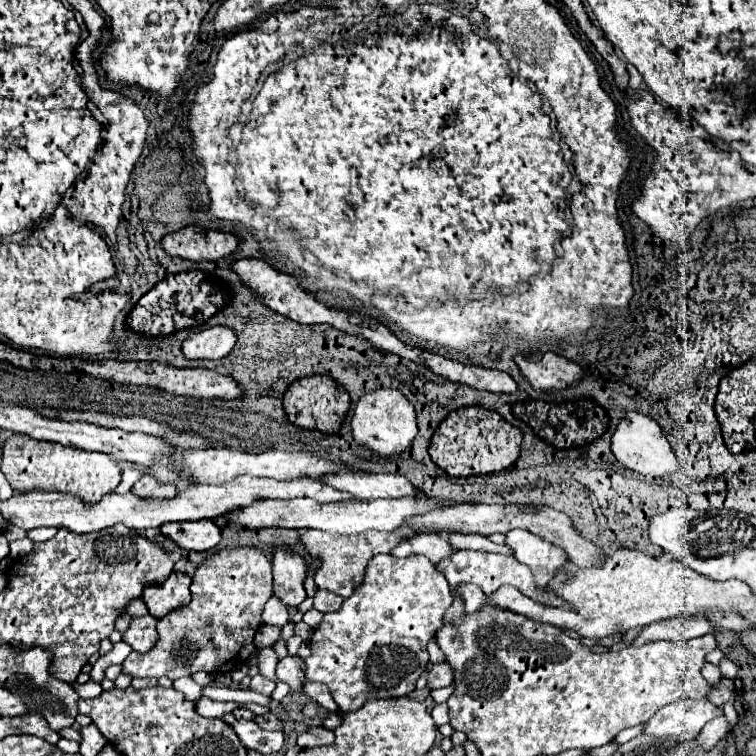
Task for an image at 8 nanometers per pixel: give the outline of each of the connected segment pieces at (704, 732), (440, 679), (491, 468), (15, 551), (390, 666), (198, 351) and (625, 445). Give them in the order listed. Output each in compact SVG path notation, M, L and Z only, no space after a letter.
M719 717L719 719L713 719L713 721L709 721L703 729L701 729L701 733L699 733L699 741L707 747L707 749L711 749L711 747L715 747L715 743L721 739L721 737L725 737L729 733L729 721L727 721L727 717Z
M447 661L437 663L437 665L429 665L429 679L427 685L431 689L439 689L439 687L447 687L453 683L453 669L449 667Z
M471 405L451 411L451 415L447 415L441 421L429 445L429 455L441 469L445 469L449 475L455 477L495 473L503 471L505 465L517 461L521 439L523 433L517 427L509 425L501 415L497 415L491 409Z
M25 537L25 539L17 539L17 541L11 541L9 543L9 557L11 559L17 559L17 557L21 557L21 555L25 555L25 553L29 553L31 551L31 547L33 547L33 541L29 539L29 537Z
M373 557L367 563L365 579L355 587L351 597L343 599L341 611L327 613L321 625L313 631L309 641L311 655L305 659L305 677L325 683L341 711L357 711L357 707L361 707L365 699L391 699L409 695L415 689L415 681L429 663L427 641L435 637L451 601L453 595L445 575L427 557Z
M215 325L197 333L191 333L183 341L183 353L187 359L221 359L231 353L237 343L233 329Z
M625 411L625 417L619 419L619 425L611 437L611 451L621 465L647 477L663 477L677 469L677 457L671 451L661 427L651 417L635 411Z

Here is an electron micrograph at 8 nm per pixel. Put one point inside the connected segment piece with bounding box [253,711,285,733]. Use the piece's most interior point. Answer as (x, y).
(271, 722)

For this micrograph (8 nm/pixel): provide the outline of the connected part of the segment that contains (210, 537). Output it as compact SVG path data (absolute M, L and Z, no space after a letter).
M209 519L165 523L161 533L189 551L209 551L221 541L221 529Z

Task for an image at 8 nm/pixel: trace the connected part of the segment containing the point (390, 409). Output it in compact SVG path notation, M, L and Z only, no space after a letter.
M375 389L375 391L365 393L359 399L353 419L351 419L351 429L353 429L353 437L357 443L387 457L393 453L401 453L411 445L413 437L417 435L417 419L415 419L413 405L405 399L405 395L401 395L401 391Z

